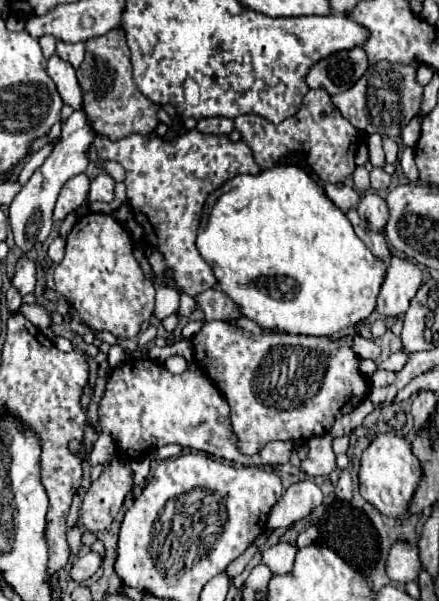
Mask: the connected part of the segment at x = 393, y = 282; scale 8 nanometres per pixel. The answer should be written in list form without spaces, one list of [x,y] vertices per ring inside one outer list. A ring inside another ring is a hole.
[[[391,256],[381,292],[377,296],[377,310],[381,316],[401,316],[409,308],[411,298],[421,286],[421,270],[409,258]]]

